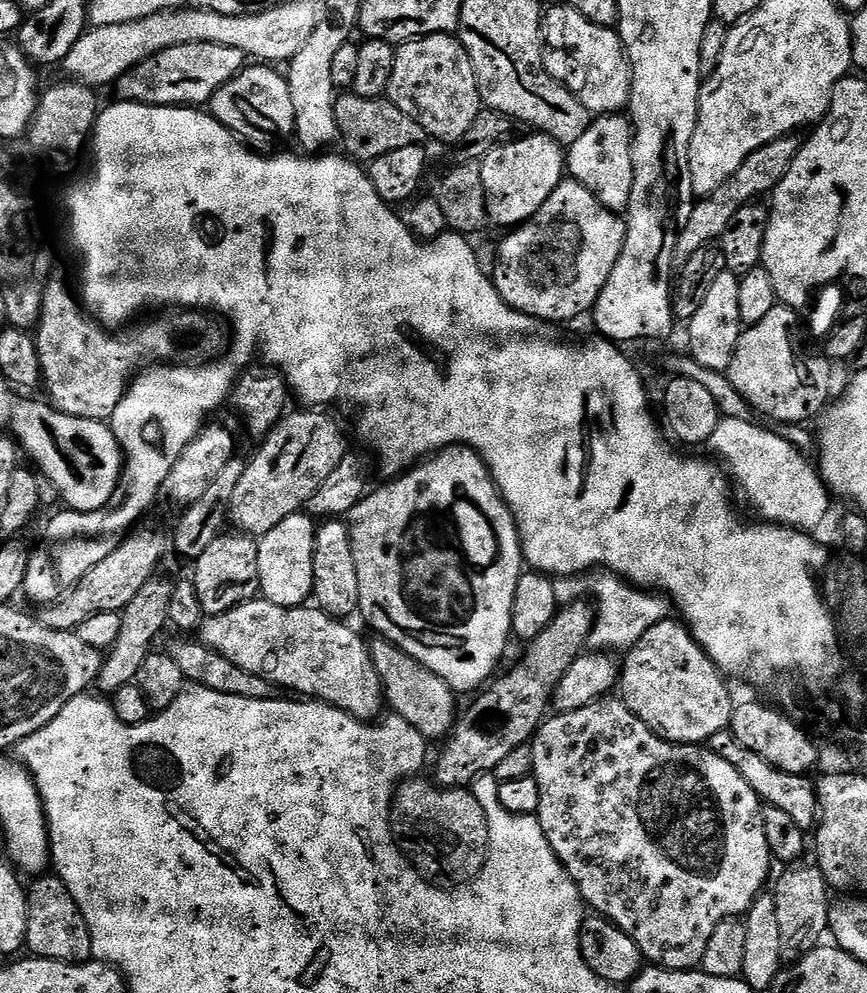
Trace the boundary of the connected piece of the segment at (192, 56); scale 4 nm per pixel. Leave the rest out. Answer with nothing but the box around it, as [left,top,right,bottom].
[114,42,245,108]

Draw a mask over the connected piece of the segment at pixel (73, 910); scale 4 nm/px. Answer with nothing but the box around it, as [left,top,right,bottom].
[27,874,93,964]

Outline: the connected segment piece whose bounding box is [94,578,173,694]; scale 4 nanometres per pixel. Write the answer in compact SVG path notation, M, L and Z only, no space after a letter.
M153 578L150 582L146 582L146 586L138 590L134 602L130 602L130 606L126 606L120 613L122 634L118 634L118 642L107 653L104 664L100 667L100 673L94 685L97 693L111 694L122 690L122 686L133 683L139 668L142 667L142 662L150 655L151 648L148 647L155 642L156 635L163 628L169 627L168 615L173 581L160 579Z

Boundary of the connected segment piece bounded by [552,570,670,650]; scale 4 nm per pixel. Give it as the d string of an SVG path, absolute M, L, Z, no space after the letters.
M589 570L583 574L562 576L553 579L552 585L554 598L558 598L561 606L573 604L575 600L594 602L596 621L588 643L596 650L632 648L642 638L642 634L650 630L650 626L658 626L658 622L667 620L670 616L670 604L663 595L637 588L635 584L629 584L623 576L617 576L607 570Z

